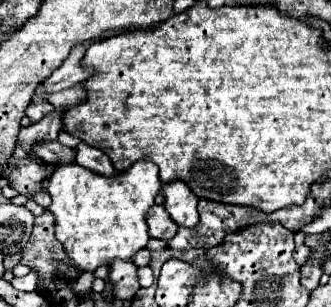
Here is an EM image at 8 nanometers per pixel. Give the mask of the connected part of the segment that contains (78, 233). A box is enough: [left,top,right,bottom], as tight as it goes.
[47,160,161,272]

